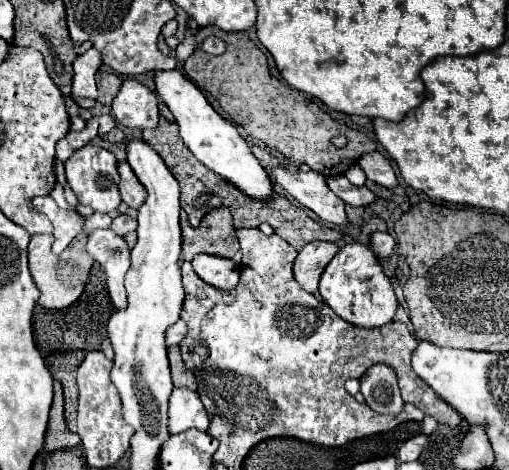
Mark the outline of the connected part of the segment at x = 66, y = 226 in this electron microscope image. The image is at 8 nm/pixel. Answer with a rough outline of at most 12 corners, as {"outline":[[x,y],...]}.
{"outline":[[52,196],[32,200],[54,226],[60,254],[80,232],[82,216],[56,206]]}

